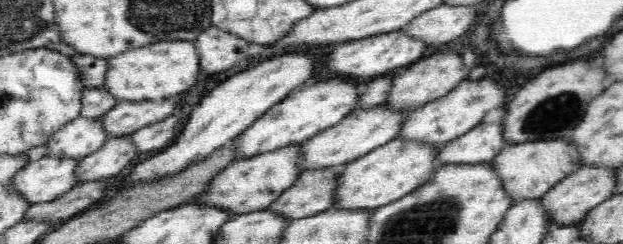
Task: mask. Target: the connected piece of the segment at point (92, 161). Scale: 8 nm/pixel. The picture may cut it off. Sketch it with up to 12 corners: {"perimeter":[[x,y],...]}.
{"perimeter":[[129,136],[78,162],[76,184],[105,183],[136,156]]}

